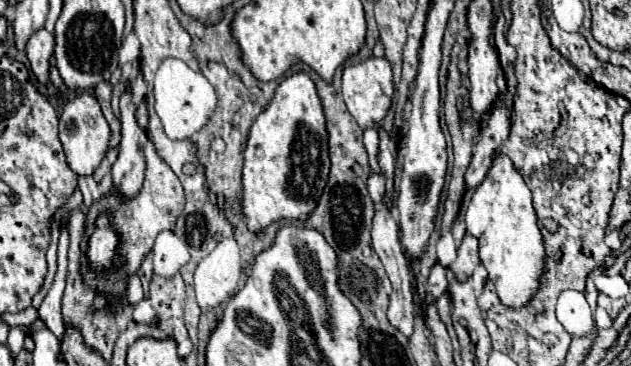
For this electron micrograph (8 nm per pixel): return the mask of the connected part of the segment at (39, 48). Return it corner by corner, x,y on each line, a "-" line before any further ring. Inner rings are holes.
46,29
34,33
26,45
26,57
30,61
30,71
34,73
38,85
50,85
50,57
54,51
54,37

